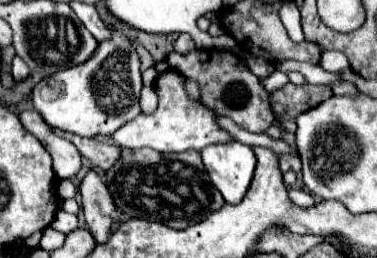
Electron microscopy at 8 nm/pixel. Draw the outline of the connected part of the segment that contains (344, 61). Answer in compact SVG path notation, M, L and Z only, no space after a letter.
M324 52L322 54L322 68L328 72L338 72L348 68L348 58L342 52Z

